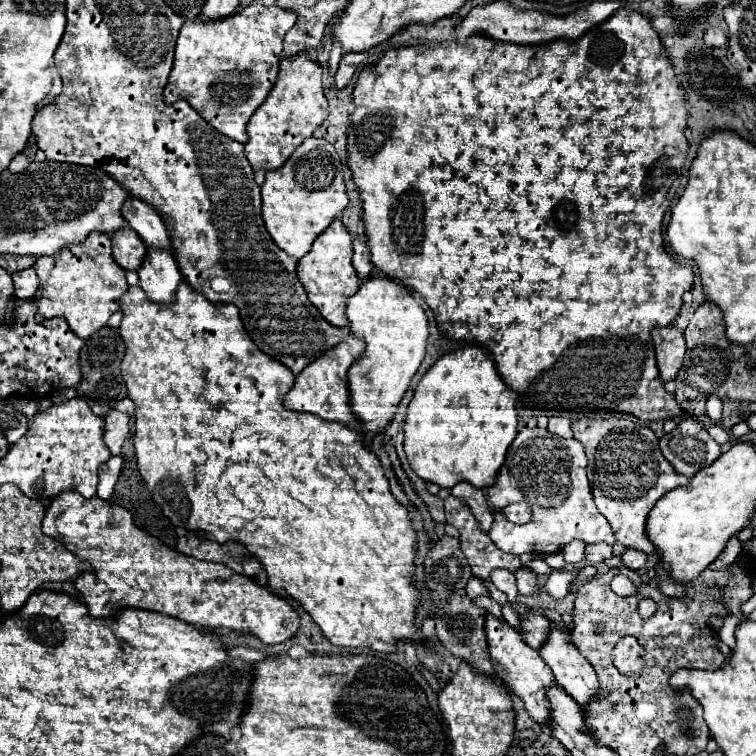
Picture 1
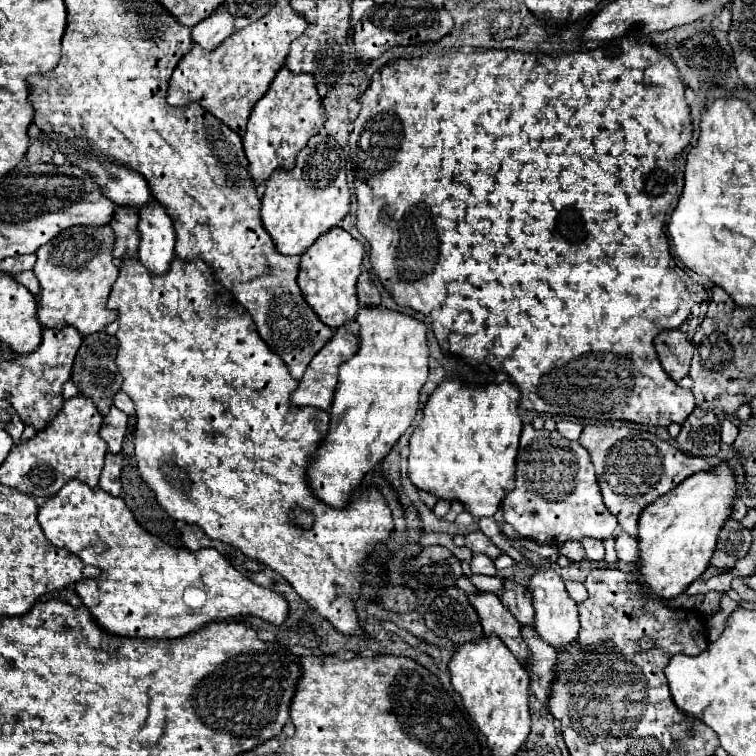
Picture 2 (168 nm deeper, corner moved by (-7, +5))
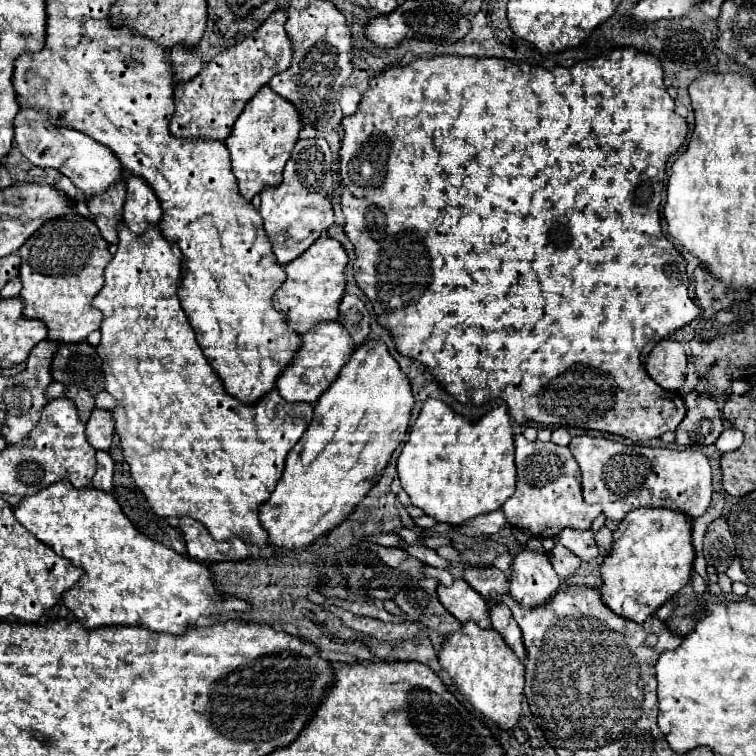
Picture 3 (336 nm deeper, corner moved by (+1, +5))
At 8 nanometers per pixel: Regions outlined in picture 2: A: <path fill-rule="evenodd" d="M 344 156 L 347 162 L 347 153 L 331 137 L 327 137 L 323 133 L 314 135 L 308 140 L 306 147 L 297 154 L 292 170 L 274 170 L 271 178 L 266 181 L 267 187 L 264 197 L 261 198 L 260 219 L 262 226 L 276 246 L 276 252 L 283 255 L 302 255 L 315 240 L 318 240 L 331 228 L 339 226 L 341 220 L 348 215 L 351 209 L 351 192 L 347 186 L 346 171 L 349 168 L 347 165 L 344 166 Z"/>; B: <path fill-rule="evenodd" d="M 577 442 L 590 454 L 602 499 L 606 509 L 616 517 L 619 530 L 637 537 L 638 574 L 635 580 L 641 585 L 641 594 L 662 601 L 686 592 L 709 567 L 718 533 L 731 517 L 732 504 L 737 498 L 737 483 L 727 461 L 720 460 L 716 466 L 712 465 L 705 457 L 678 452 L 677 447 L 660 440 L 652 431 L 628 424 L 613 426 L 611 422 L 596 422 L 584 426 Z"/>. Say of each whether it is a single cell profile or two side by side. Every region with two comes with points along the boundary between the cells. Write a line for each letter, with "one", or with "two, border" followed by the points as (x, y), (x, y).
A: one
B: two, border (713, 465), (707, 470), (690, 475), (652, 501), (637, 519), (636, 535)

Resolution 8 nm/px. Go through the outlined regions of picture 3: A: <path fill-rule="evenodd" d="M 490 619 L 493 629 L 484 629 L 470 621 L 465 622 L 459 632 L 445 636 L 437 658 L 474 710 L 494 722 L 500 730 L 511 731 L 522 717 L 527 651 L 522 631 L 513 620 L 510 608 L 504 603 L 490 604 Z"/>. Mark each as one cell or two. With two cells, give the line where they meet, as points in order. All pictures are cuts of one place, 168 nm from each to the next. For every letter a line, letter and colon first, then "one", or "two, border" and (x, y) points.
A: two, border (492, 629), (495, 629), (501, 635), (511, 651), (524, 665)

